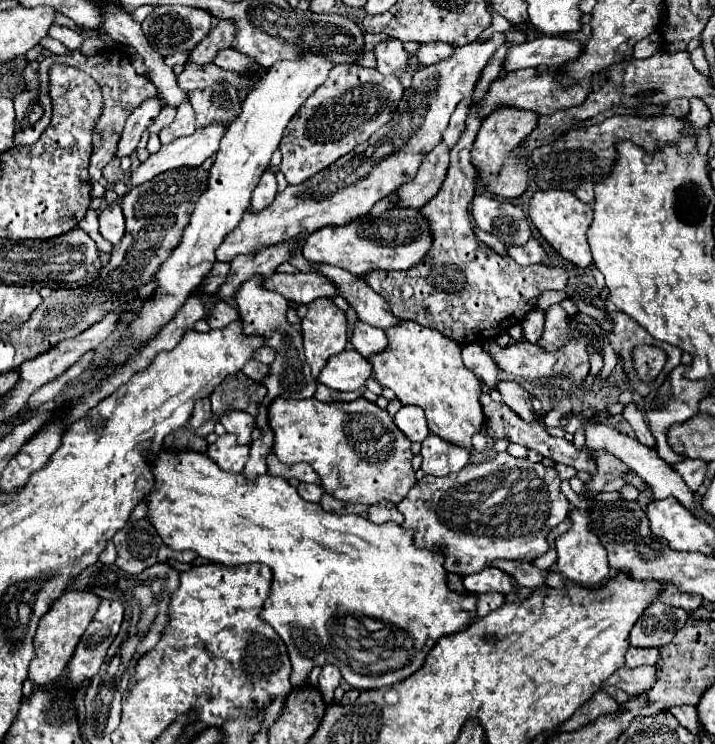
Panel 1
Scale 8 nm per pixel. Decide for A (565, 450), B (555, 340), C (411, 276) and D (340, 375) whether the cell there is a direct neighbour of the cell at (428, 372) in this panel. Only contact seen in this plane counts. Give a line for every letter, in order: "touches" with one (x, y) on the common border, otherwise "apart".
A: touches (482, 412)
B: apart
C: touches (433, 328)
D: touches (371, 365)

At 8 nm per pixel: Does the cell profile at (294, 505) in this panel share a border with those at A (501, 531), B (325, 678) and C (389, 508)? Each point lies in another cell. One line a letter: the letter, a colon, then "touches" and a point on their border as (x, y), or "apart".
A: touches (443, 560)
B: touches (336, 666)
C: touches (383, 522)

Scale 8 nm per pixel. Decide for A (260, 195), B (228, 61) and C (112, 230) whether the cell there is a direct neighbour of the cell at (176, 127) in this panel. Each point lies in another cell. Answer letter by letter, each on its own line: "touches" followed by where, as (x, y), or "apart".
A: apart
B: apart
C: apart

